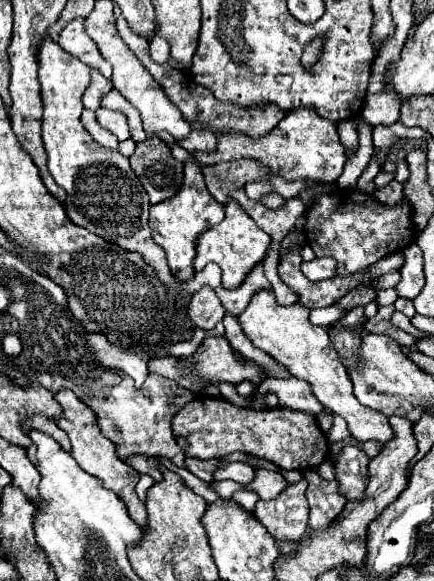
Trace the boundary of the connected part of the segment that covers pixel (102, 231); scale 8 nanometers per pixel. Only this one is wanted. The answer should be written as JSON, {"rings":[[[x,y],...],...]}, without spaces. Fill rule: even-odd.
{"rings":[[[46,38],[38,52],[40,62],[40,86],[42,86],[42,100],[44,100],[44,118],[42,118],[42,140],[48,154],[48,170],[56,184],[66,190],[68,198],[64,202],[68,218],[80,226],[90,230],[92,234],[118,244],[120,248],[128,252],[136,252],[142,256],[148,266],[154,268],[158,280],[166,290],[174,290],[178,306],[186,306],[186,296],[196,294],[200,288],[210,286],[225,308],[226,312],[238,316],[246,308],[254,292],[270,290],[270,282],[266,280],[262,266],[258,264],[246,282],[240,288],[228,290],[222,288],[221,269],[216,264],[208,264],[202,272],[196,272],[194,280],[180,282],[172,276],[164,252],[156,242],[152,240],[150,226],[148,226],[148,194],[140,186],[136,174],[128,166],[128,158],[122,156],[118,150],[108,150],[92,140],[88,130],[82,126],[80,114],[84,110],[80,96],[88,88],[90,68],[82,64],[78,58],[72,58],[72,54],[64,52],[58,44],[52,42],[52,38]]]}

